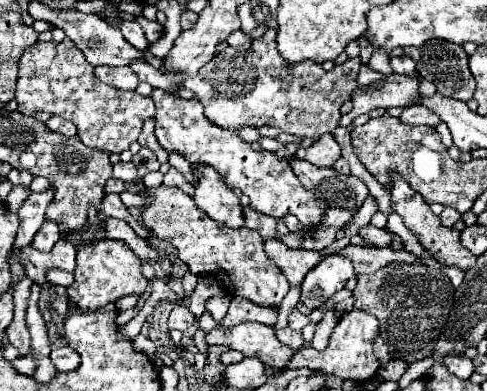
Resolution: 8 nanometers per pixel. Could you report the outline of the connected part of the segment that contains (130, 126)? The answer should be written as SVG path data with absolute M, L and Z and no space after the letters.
M63 39L61 43L37 41L19 57L17 111L43 123L53 114L69 119L75 123L79 138L87 147L121 153L137 141L143 121L155 115L155 105L151 97L143 97L135 91L103 87L109 85L95 79L93 65L85 61L83 53L69 39Z

